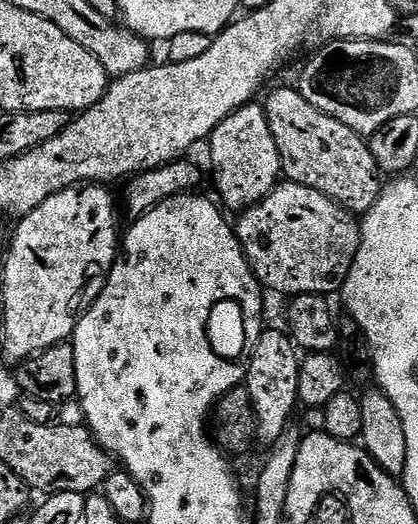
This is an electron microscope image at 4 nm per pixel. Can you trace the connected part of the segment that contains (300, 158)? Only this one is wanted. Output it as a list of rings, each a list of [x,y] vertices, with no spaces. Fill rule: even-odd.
[[[297,88],[278,89],[267,101],[264,101],[268,127],[272,131],[272,139],[276,139],[276,147],[282,156],[282,171],[286,181],[294,181],[309,189],[315,189],[333,199],[351,215],[364,215],[376,203],[380,192],[378,164],[372,159],[369,144],[359,134],[354,133],[344,123],[324,115],[312,103],[308,103]]]

